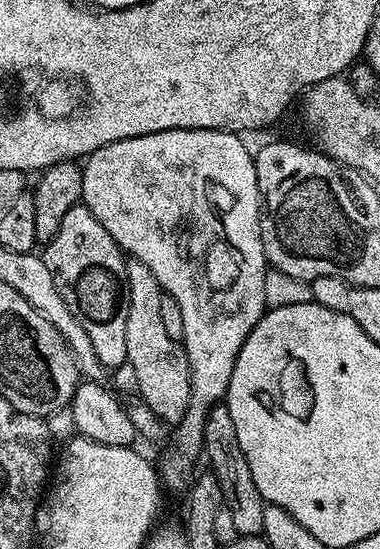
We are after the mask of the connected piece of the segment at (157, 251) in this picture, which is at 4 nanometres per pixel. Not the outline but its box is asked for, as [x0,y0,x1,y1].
[81,129,268,490]

